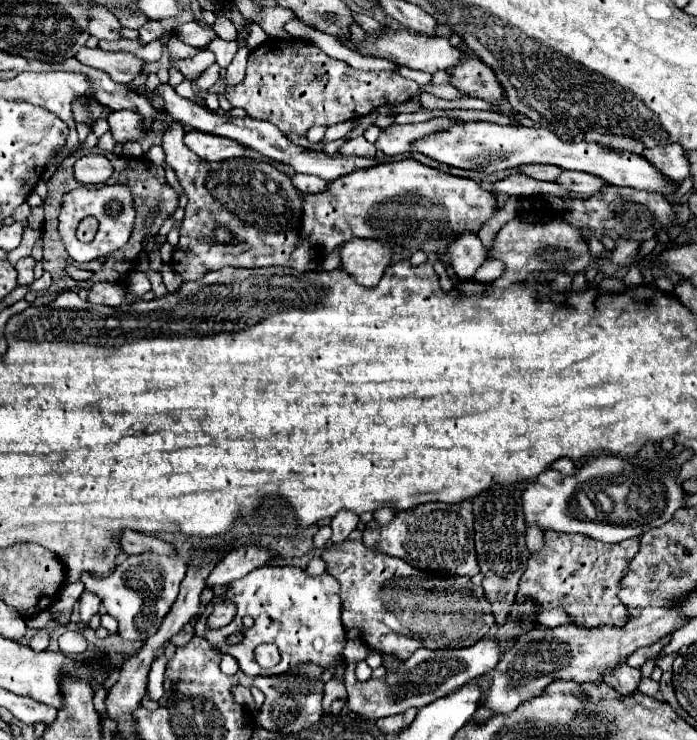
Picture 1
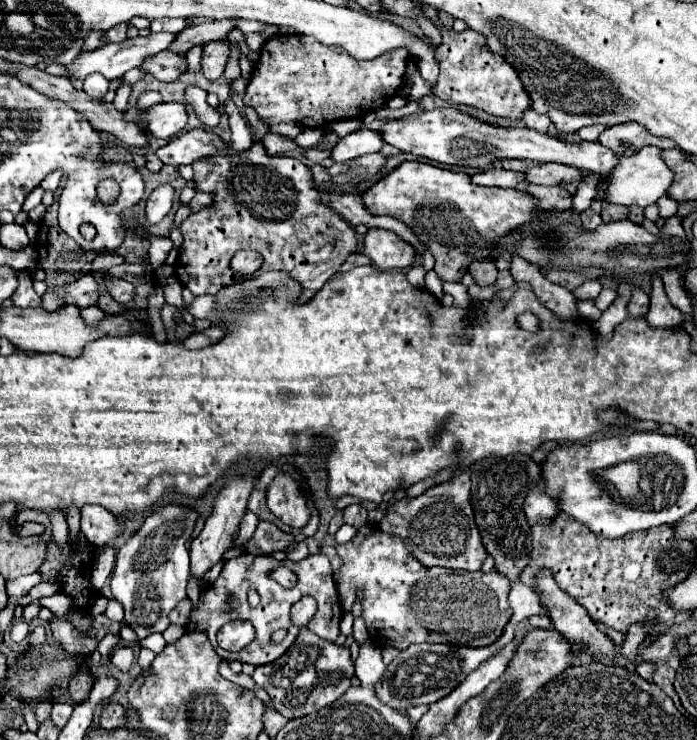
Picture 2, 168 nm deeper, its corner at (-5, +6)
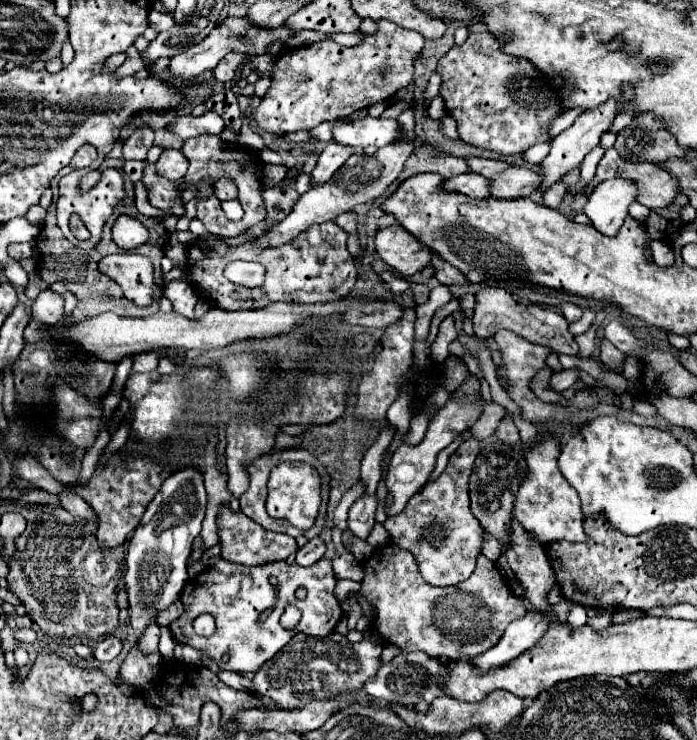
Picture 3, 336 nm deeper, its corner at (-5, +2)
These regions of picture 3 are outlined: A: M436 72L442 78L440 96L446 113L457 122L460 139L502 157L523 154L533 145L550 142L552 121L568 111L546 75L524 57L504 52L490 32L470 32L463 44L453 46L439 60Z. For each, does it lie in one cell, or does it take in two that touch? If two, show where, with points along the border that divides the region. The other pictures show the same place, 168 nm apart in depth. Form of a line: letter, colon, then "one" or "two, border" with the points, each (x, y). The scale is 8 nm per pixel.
A: one

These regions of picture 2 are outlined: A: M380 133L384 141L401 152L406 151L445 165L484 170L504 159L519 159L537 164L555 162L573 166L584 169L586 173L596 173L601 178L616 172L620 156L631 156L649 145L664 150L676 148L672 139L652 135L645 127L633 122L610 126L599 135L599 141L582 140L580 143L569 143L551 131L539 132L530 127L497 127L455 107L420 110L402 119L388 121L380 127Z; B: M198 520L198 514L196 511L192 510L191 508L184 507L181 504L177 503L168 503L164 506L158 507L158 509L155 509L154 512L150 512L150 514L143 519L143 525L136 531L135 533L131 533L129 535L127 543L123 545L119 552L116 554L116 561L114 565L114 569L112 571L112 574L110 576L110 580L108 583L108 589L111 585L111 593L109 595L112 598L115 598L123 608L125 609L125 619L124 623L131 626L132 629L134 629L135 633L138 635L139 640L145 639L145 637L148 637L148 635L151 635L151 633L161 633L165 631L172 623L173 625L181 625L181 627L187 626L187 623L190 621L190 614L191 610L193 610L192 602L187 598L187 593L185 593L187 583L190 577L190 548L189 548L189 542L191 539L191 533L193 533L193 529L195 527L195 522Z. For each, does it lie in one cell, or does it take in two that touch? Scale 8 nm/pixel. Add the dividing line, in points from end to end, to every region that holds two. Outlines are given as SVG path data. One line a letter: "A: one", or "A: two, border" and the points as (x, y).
A: two, border (598, 142), (609, 146), (619, 156)
B: two, border (186, 598), (183, 598), (169, 612), (170, 622)

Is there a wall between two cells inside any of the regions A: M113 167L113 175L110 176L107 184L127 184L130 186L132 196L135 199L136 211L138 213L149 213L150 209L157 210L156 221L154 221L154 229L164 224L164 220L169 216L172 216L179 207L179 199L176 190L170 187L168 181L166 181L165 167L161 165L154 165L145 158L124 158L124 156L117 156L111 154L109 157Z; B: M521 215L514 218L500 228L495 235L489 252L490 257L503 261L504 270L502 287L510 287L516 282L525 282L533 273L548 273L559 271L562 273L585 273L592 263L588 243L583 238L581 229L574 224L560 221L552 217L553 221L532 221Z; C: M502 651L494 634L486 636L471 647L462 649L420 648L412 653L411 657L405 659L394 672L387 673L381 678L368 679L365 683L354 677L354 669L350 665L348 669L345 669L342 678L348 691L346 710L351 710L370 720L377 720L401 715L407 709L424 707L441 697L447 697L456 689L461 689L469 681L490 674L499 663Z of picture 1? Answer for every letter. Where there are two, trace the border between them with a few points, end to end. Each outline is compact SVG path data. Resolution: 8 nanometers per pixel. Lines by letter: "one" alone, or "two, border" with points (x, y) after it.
A: one
B: one
C: one

